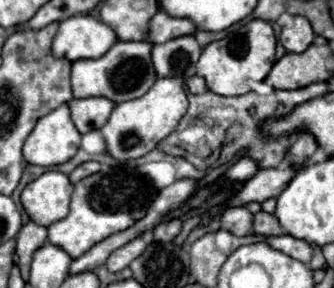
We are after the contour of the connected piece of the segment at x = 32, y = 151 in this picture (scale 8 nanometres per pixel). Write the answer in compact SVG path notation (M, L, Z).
M68 103L38 119L24 143L24 159L32 165L54 167L66 163L80 149L82 135L76 129Z

